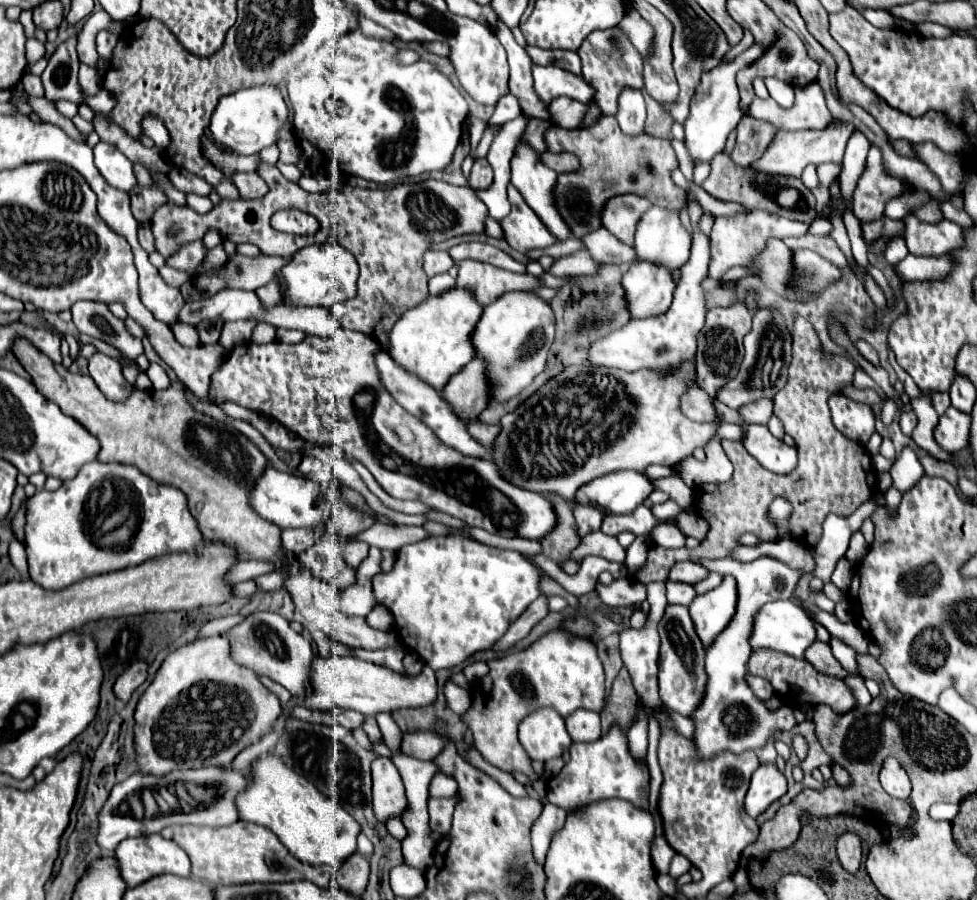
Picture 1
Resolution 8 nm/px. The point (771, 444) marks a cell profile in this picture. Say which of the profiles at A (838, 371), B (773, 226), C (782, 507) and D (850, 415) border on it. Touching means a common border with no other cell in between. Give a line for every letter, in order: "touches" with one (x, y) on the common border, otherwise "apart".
A: touches (765, 467)
B: apart
C: apart
D: apart

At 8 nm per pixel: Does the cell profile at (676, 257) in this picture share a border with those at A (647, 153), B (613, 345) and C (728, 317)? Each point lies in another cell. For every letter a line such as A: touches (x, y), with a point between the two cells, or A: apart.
A: touches (665, 209)
B: touches (689, 252)
C: apart

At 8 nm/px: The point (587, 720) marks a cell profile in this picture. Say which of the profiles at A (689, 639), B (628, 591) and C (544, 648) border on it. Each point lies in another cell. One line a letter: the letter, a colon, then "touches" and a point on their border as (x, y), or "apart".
A: apart
B: apart
C: touches (583, 708)

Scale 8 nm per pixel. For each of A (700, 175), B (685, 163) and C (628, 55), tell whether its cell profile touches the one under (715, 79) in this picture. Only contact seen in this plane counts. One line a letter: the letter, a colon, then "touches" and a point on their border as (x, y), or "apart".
A: touches (702, 161)
B: touches (688, 153)
C: apart

